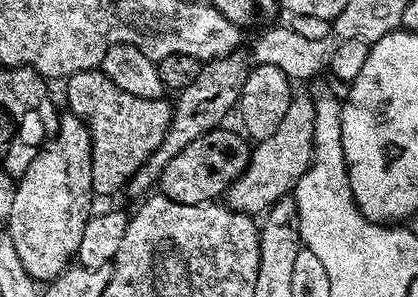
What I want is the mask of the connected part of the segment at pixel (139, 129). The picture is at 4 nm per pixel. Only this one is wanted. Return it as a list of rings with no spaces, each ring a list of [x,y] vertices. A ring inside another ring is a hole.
[[[91,68],[67,77],[67,111],[88,127],[92,143],[92,191],[97,197],[112,196],[158,150],[172,121],[173,105],[164,98],[135,97],[120,89],[101,70]]]

